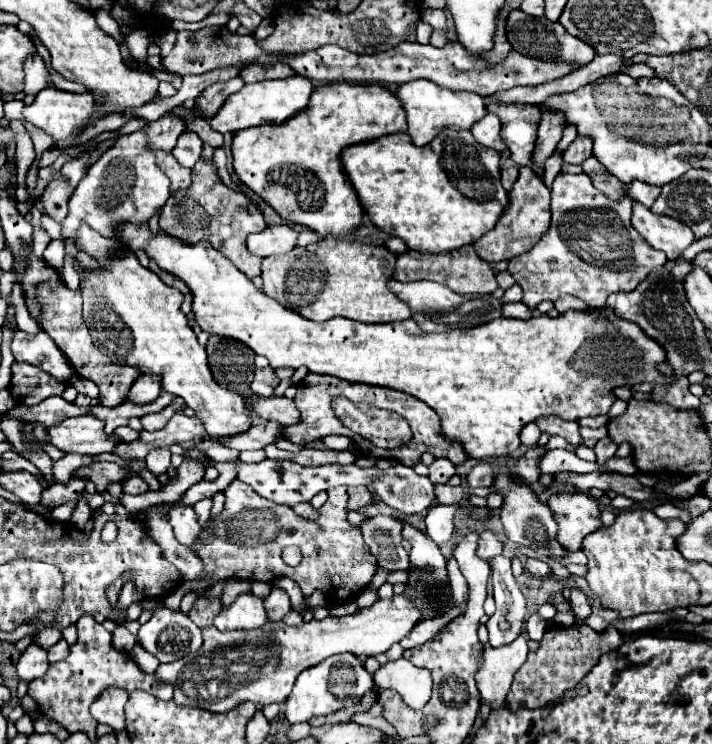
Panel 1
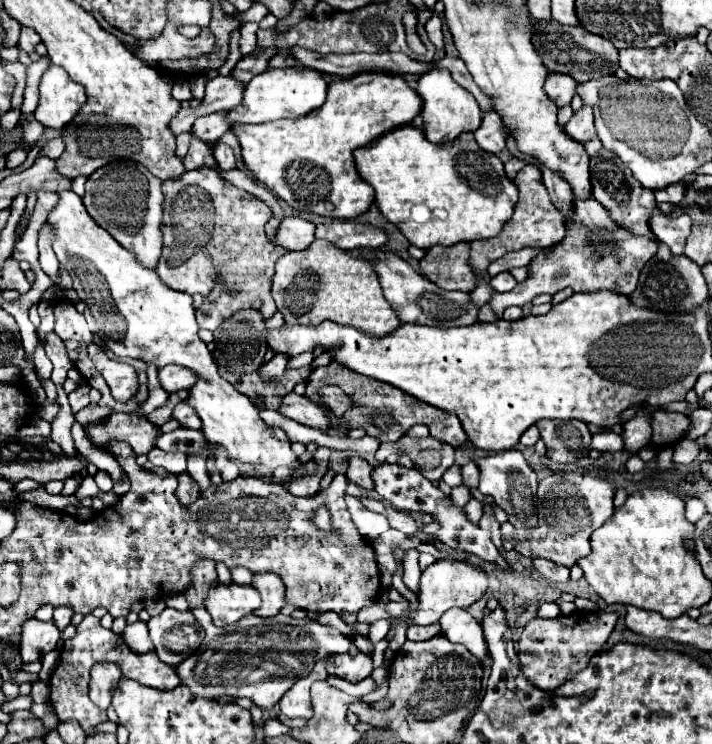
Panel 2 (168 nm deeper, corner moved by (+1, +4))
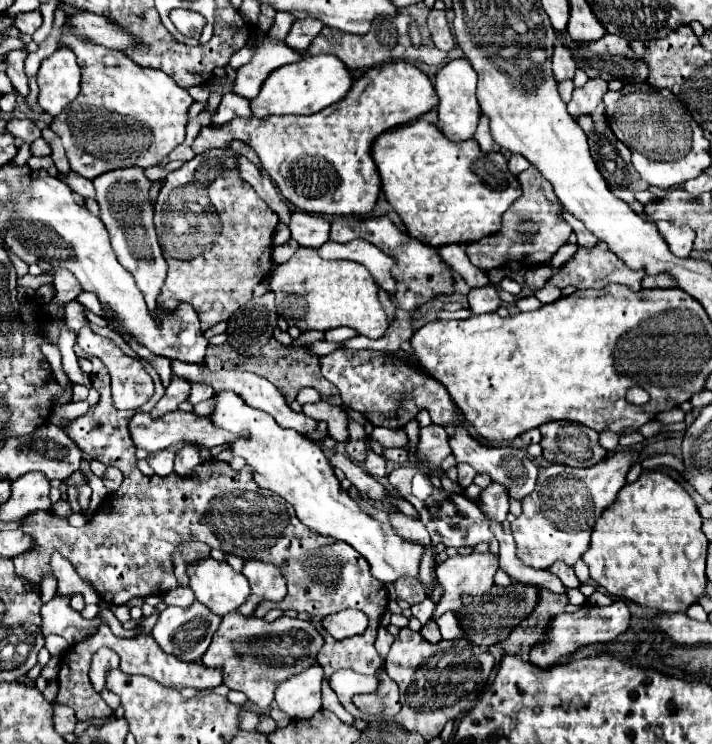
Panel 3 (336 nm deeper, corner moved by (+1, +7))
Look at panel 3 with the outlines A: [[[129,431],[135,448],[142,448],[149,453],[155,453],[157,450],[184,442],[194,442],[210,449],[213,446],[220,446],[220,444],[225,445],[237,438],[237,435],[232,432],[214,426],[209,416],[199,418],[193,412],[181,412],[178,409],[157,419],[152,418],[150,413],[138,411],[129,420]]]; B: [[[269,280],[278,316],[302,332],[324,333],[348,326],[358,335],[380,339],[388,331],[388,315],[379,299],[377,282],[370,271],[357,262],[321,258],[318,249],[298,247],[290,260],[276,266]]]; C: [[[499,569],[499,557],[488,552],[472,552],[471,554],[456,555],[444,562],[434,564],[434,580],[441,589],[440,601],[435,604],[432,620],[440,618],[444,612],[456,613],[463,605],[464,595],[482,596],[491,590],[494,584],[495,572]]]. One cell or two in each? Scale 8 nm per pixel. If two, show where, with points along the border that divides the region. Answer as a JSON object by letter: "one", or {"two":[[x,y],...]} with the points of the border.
{"A":"one","B":"one","C":"one"}

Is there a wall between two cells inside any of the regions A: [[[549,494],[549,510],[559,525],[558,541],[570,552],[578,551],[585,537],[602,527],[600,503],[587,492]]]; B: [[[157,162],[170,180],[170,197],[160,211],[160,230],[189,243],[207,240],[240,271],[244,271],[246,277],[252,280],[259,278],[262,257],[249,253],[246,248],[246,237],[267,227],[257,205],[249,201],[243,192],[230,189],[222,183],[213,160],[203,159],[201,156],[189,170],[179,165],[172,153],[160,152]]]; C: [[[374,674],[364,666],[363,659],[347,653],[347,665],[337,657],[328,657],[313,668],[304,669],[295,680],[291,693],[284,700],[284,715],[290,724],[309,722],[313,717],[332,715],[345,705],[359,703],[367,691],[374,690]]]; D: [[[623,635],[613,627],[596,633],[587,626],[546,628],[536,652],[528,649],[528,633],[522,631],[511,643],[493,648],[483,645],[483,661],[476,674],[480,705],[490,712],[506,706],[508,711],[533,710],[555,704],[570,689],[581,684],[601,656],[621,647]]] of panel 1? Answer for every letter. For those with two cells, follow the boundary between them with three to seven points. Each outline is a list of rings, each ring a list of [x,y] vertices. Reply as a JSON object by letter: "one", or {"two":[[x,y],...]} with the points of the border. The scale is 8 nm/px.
{"A":"one","B":{"two":[[191,170],[190,185],[187,188],[170,194]]},"C":"one","D":{"two":[[529,651],[511,679],[510,687],[505,697],[506,705]]}}

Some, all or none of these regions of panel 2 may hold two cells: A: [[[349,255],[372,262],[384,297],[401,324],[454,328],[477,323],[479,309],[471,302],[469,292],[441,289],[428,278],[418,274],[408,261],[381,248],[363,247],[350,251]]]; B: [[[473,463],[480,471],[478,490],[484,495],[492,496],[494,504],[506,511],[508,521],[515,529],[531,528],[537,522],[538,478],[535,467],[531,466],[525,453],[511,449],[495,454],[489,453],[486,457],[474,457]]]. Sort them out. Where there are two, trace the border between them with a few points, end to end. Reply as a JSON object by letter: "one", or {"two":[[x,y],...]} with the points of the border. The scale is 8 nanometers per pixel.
{"A":"one","B":"one"}

